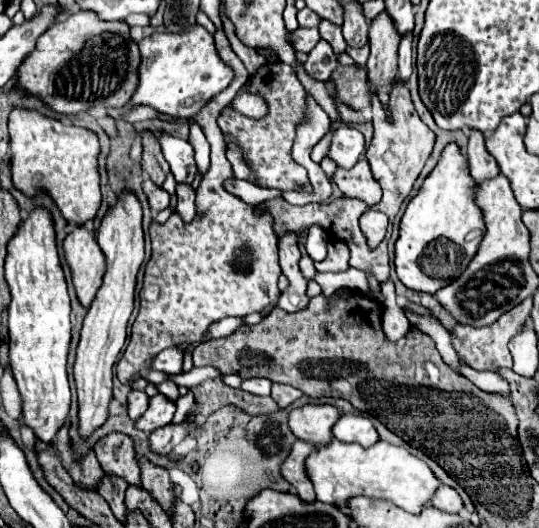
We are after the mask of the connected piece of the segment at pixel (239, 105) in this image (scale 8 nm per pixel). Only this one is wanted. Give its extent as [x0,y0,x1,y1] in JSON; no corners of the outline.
[228,86,268,120]

